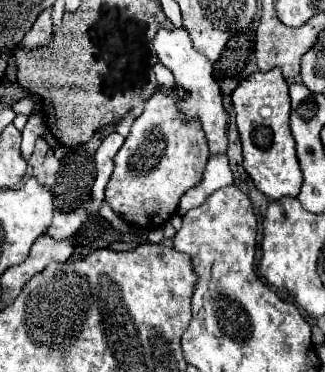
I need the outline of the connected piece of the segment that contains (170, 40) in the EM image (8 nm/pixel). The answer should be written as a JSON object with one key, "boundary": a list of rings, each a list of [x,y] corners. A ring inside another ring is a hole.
{"boundary":[[[160,29],[154,39],[154,49],[158,51],[160,63],[174,73],[174,89],[182,89],[186,93],[186,97],[176,95],[180,111],[182,111],[182,119],[184,121],[198,119],[208,139],[210,155],[218,155],[218,153],[224,155],[228,149],[228,129],[226,129],[228,111],[222,105],[220,87],[214,79],[214,63],[194,49],[186,29]]]}

